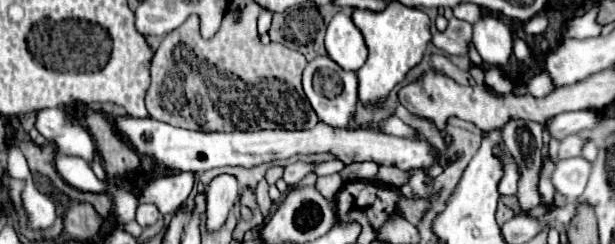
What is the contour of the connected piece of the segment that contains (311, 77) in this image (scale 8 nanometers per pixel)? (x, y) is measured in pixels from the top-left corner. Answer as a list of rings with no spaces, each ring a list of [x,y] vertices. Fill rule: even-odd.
[[[328,55],[316,57],[310,61],[304,69],[304,93],[310,99],[312,109],[326,125],[338,125],[338,127],[354,127],[354,113],[356,113],[356,73],[342,69],[338,63],[334,63]]]

